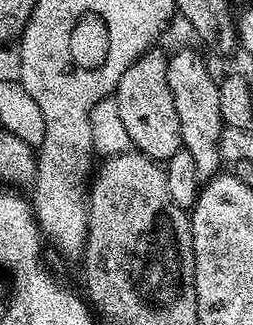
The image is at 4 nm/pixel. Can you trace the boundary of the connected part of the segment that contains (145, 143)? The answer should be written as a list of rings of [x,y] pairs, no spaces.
[[[160,49],[147,51],[118,81],[114,98],[117,103],[123,128],[129,133],[129,141],[135,150],[150,159],[167,161],[174,153],[182,150],[178,112],[174,110],[174,93],[170,93],[170,81],[166,81],[168,55]]]

